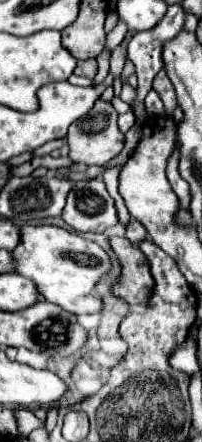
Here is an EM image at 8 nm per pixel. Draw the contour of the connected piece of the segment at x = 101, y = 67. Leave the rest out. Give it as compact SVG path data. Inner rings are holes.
M104 48L104 52L102 52L96 60L98 60L98 74L96 74L94 82L96 82L96 84L100 84L100 82L108 76L108 60L110 60L110 50L108 50L108 48Z

